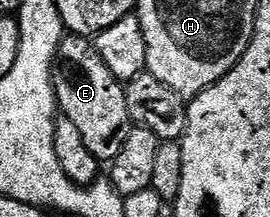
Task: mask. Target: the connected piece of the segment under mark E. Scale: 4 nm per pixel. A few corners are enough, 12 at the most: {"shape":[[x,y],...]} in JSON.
{"shape":[[63,36],[50,82],[98,162],[132,128],[123,82],[87,38]]}

